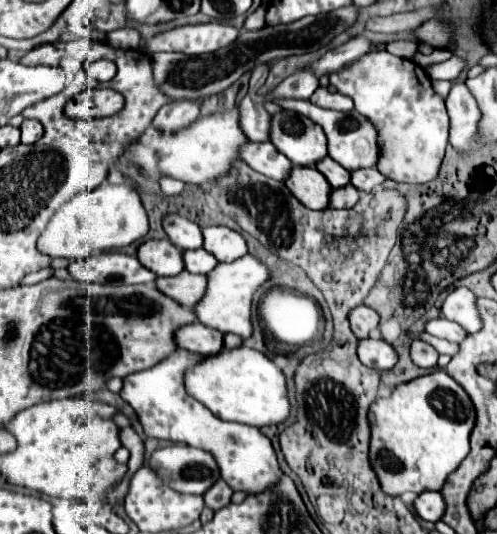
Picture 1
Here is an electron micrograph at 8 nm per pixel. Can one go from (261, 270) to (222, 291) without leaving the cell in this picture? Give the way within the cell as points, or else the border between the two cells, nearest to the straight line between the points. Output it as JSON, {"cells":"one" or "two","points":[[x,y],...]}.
{"cells":"one","points":[[243,281]]}

